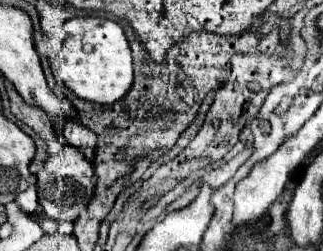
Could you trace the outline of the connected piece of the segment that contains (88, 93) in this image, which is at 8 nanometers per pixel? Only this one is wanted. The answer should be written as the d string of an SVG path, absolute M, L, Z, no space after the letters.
M73 17L63 25L65 39L57 53L49 55L55 79L85 101L113 105L123 99L133 85L131 49L121 25L107 17Z

